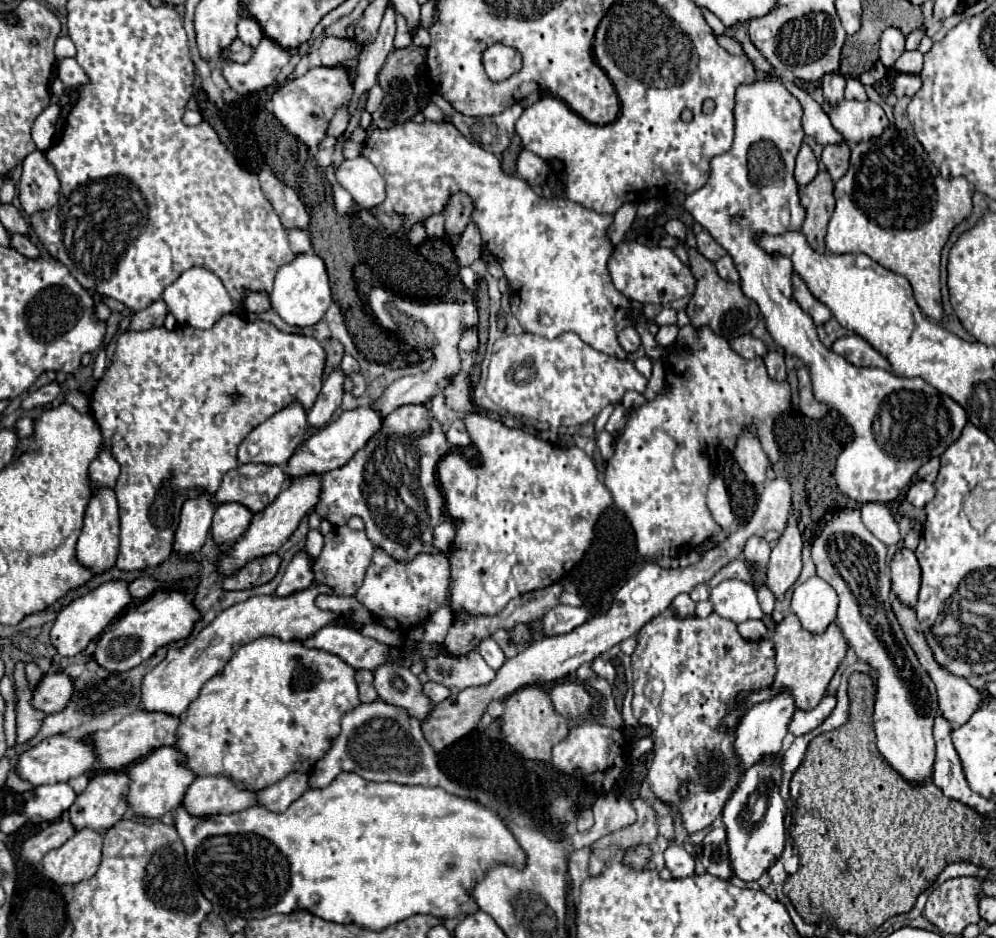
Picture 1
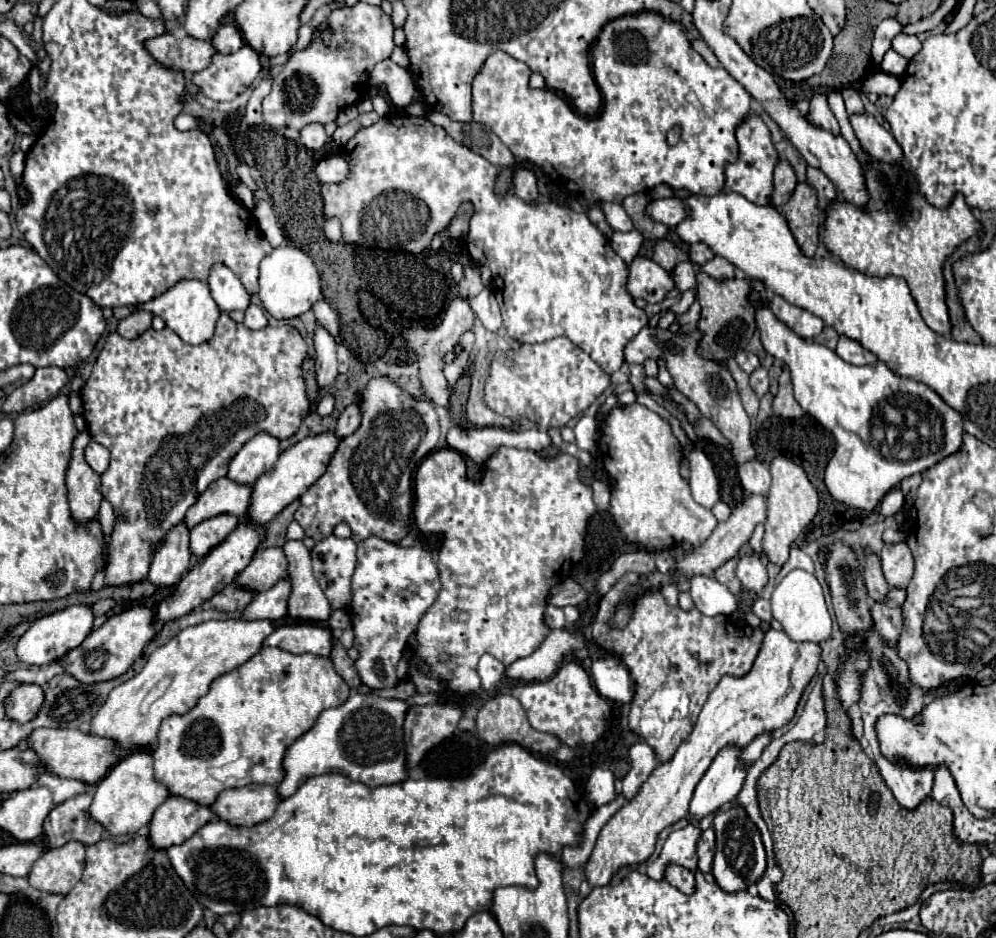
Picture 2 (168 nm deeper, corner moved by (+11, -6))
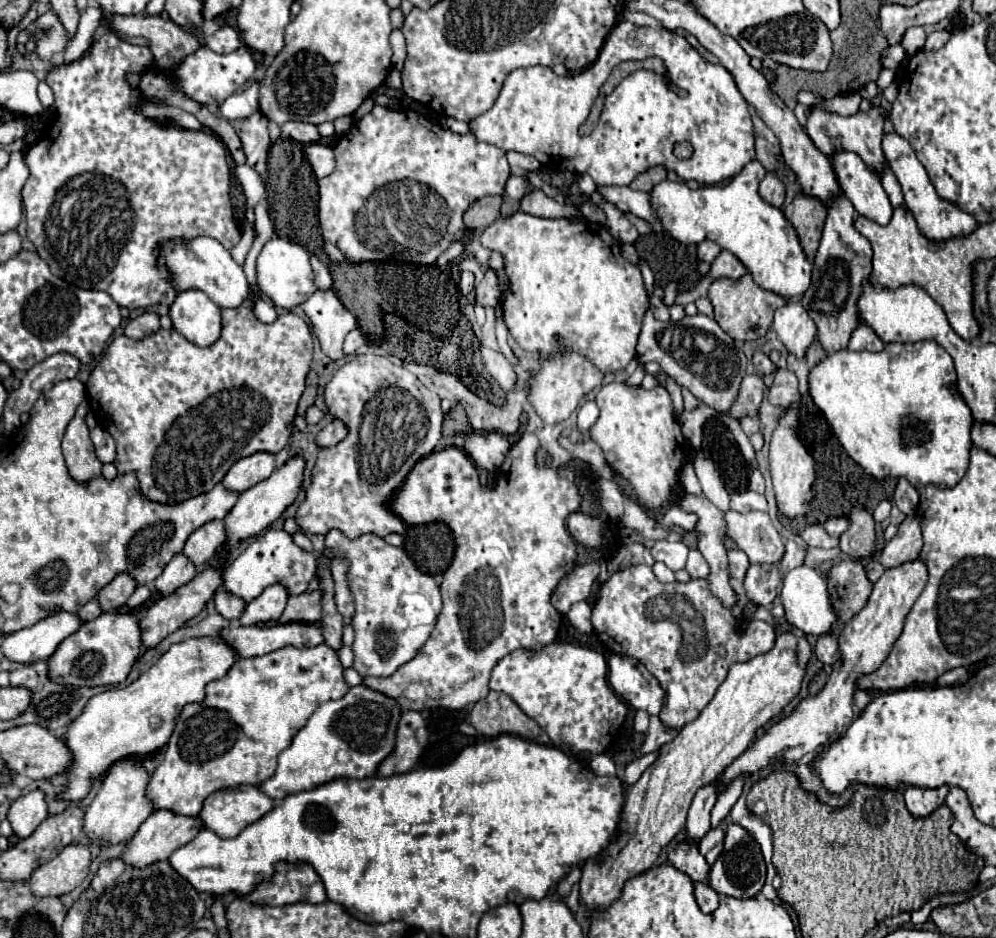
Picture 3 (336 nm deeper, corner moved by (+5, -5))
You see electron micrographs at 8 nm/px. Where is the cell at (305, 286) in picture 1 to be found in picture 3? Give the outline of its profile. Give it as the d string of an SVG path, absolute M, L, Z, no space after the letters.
M271 238L259 258L257 258L257 284L259 284L259 290L271 298L271 302L275 306L281 306L281 308L287 308L291 310L293 306L305 302L313 292L315 292L315 274L311 270L311 264L309 264L309 252L295 244L295 242L289 242L289 240L283 240L283 238Z

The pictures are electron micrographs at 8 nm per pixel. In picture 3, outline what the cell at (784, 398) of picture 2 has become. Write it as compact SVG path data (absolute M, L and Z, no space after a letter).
M777 370L777 376L767 392L767 398L771 404L787 408L791 402L799 400L799 392L797 392L797 378L793 372L789 370Z

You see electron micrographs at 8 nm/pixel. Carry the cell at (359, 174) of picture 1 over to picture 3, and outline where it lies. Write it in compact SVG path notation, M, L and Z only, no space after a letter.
M319 142L307 144L305 156L307 156L307 160L309 160L311 168L313 168L315 178L325 178L335 168L335 154L333 154L333 150L329 146L323 146Z

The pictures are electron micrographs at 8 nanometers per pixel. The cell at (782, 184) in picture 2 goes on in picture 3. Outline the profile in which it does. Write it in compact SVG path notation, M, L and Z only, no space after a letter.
M765 174L765 178L759 184L759 196L767 204L781 208L783 200L785 200L785 184L775 174Z

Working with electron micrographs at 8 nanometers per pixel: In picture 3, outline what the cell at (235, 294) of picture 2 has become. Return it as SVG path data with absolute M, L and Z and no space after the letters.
M197 236L191 240L173 238L159 246L159 266L169 272L169 280L175 292L185 290L201 290L205 292L219 308L237 308L243 298L247 298L249 284L243 268L231 258L225 246L209 236Z

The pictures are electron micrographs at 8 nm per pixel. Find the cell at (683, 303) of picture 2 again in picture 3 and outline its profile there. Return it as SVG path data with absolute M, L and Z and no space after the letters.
M723 250L719 258L715 258L715 262L711 264L711 272L709 272L711 278L733 278L733 280L741 278L743 274L747 274L745 264L727 250Z

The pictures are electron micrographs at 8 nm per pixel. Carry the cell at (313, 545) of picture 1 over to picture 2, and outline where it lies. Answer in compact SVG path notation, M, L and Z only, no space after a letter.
M287 541L283 545L283 553L289 561L289 579L293 583L293 593L287 607L289 617L327 621L333 613L333 607L313 577L309 549L303 545L303 541Z

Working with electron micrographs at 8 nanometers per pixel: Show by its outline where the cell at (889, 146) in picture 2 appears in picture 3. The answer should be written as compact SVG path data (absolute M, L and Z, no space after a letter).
M895 132L885 134L883 136L883 152L885 152L885 158L887 158L893 174L897 176L897 180L899 180L899 184L903 188L905 206L915 216L917 226L919 226L919 230L921 230L921 234L925 238L935 240L935 242L945 242L945 240L951 240L951 238L969 236L971 232L975 232L979 228L979 222L977 222L977 218L973 214L967 214L957 204L939 198L933 184L929 182L929 176L927 176L923 164L917 160L915 152L911 150L911 146L909 146L909 142L905 138L901 138Z

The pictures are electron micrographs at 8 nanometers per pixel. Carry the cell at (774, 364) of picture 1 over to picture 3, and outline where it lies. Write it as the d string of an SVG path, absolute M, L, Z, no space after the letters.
M757 374L745 376L739 386L739 396L735 398L733 406L725 414L735 420L741 420L745 416L755 416L759 412L759 404L763 400L763 394L765 394L763 380Z

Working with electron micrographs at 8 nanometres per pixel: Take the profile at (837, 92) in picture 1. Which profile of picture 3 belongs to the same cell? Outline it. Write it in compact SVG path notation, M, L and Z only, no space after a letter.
M873 106L867 112L857 112L853 116L839 116L839 114L831 114L825 110L815 108L809 118L807 118L807 134L813 140L813 144L827 156L833 158L837 152L855 152L863 158L863 162L867 164L867 168L881 172L887 162L881 150L881 138L883 138L883 122L885 122L885 110L883 106Z

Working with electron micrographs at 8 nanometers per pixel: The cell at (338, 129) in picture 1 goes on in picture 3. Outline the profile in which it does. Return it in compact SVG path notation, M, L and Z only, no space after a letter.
M285 122L281 126L281 138L291 138L301 144L311 144L317 142L321 136L317 132L317 126L305 124L305 122Z

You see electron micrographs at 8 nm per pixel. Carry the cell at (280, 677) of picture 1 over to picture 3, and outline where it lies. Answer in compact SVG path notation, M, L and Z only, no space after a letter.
M327 644L301 650L285 646L265 656L237 658L221 680L205 686L203 702L181 710L165 758L147 786L153 810L195 816L209 794L271 778L279 752L291 744L315 708L347 690L337 652Z

